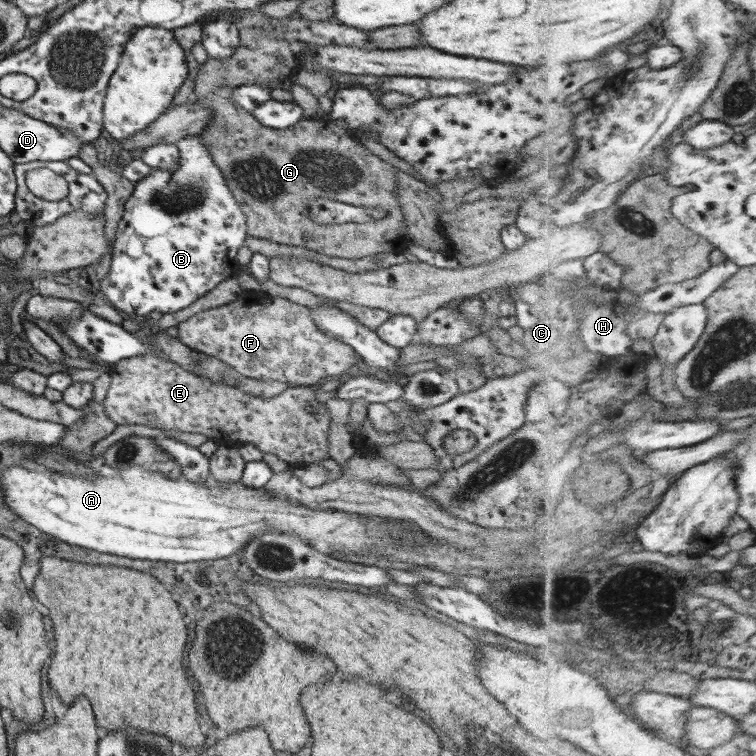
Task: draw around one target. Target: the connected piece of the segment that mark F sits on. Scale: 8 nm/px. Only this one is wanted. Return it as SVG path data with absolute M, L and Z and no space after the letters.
M242 290L235 301L225 305L209 308L198 312L177 326L176 338L180 343L199 351L205 355L212 356L228 367L235 369L242 376L256 380L271 382L279 380L294 386L318 386L321 381L336 378L344 372L350 371L352 367L362 364L360 356L344 342L328 336L322 332L311 316L311 308L303 306L290 300L271 296L264 300L264 294L252 294Z

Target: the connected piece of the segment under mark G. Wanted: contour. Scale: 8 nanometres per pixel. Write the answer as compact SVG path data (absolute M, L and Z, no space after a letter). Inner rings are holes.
M250 27L242 28L239 30L239 39L236 52L228 60L218 60L217 58L208 57L199 67L196 78L194 78L194 89L193 96L190 101L201 102L204 106L207 106L211 110L211 121L205 126L204 130L199 134L202 137L202 142L205 144L207 150L213 158L214 164L218 166L224 175L225 181L227 182L228 188L231 190L233 197L239 204L240 210L244 213L246 217L247 224L247 236L253 236L256 238L265 238L272 242L278 242L282 244L288 244L290 246L301 246L302 248L308 248L308 250L314 250L314 252L319 252L320 254L326 254L326 256L336 256L336 258L364 258L364 256L372 256L373 254L378 254L379 252L400 252L405 250L408 242L407 240L407 228L404 223L404 214L400 209L400 203L396 196L397 191L397 168L392 164L374 155L369 149L359 141L355 139L353 130L348 128L340 128L339 123L334 123L333 121L328 122L328 120L312 120L312 119L300 119L296 124L293 124L291 128L284 130L274 130L264 126L259 120L254 118L252 112L244 110L232 96L232 91L234 88L242 85L264 85L271 84L273 81L282 79L284 76L291 76L299 69L299 62L295 60L294 49L292 48L292 43L284 40L282 37L273 37L272 35L267 35L261 27ZM317 196L322 196L324 198L329 198L330 200L336 200L338 202L350 203L352 206L372 206L378 209L384 209L387 212L387 216L381 218L380 220L372 220L366 222L347 222L347 223L336 223L335 225L322 225L315 223L311 216L309 215L309 208L307 204L311 202L311 198L316 198Z

